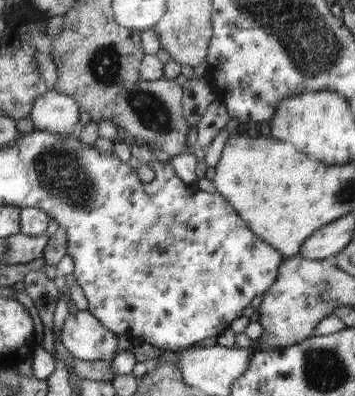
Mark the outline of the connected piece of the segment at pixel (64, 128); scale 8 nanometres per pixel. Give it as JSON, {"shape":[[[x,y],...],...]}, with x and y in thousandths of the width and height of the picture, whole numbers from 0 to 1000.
{"shape":[[[138,225],[87,270],[85,298],[96,323],[144,338],[200,341],[223,326],[225,283],[220,253]]]}

